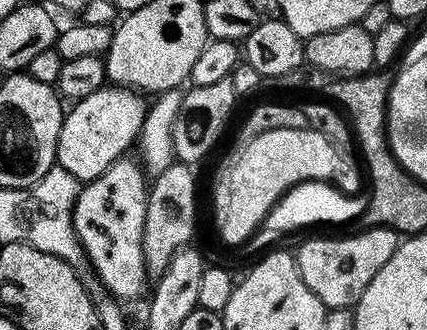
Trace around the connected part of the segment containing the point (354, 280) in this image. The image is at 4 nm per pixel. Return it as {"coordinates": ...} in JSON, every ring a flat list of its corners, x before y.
{"coordinates":[[376,226,355,234,352,238,311,238,295,254,301,280,309,284,313,296,321,300,328,311,354,307,361,292,369,288,369,280,385,268,389,256,399,246,401,238,386,226]]}

